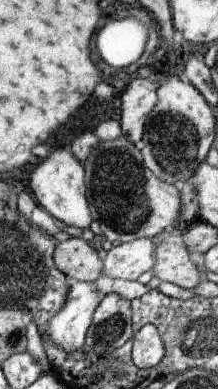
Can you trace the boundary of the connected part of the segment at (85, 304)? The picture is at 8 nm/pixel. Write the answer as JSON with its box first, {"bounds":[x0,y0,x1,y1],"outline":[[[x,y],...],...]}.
{"bounds":[40,281,104,352],"outline":[[[74,281],[69,289],[66,305],[50,321],[47,331],[40,334],[44,347],[48,342],[52,342],[69,352],[83,349],[88,328],[93,320],[93,313],[104,296],[94,282]]]}

